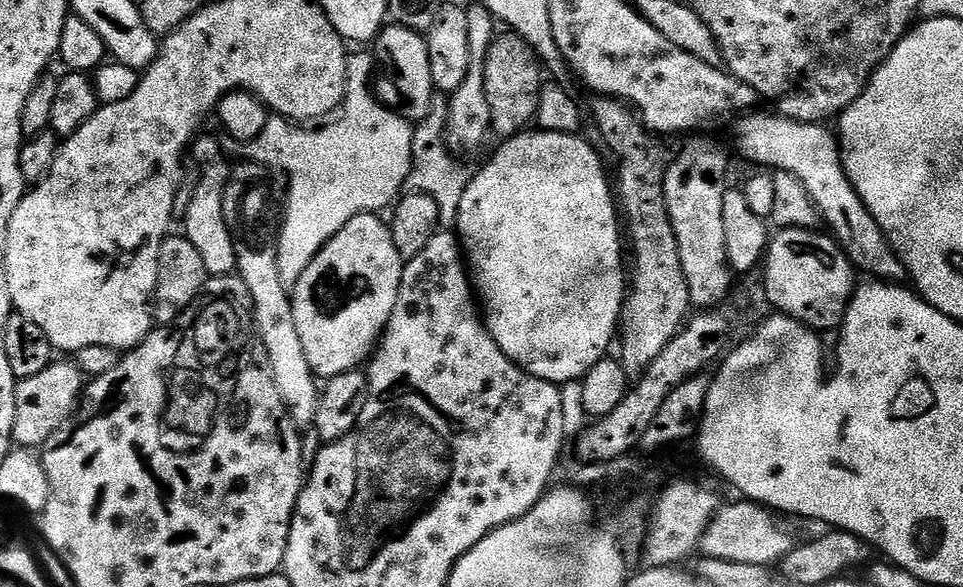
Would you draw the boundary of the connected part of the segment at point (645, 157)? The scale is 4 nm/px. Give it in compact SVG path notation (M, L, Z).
M596 96L593 101L592 120L600 127L601 138L620 163L618 204L626 221L627 239L628 236L632 239L632 252L636 255L636 273L633 276L631 273L630 291L622 313L618 359L628 377L639 378L685 327L690 316L688 308L693 307L686 274L682 274L678 238L674 238L674 226L668 217L664 197L670 151L664 145L667 143L659 135L649 132L639 115L624 101L610 96Z

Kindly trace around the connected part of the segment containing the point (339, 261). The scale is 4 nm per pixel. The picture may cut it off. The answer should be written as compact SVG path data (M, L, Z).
M370 212L350 218L350 222L315 253L317 256L305 266L296 288L294 284L291 289L294 322L302 338L302 350L306 350L306 362L310 362L317 378L357 371L375 353L394 314L406 261L398 254L398 246L394 246L391 227L380 219L379 215Z

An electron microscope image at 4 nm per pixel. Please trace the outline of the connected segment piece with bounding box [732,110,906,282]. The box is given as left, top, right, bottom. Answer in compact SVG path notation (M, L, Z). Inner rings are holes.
M761 110L753 111L751 114L745 114L739 119L735 121L734 127L736 129L732 132L732 144L734 147L736 147L736 152L738 155L741 156L744 160L749 160L752 164L761 164L761 169L764 170L779 170L782 172L789 172L790 174L794 174L794 178L798 178L802 182L802 186L806 190L806 194L809 196L809 198L812 199L812 203L816 205L817 213L822 217L823 223L824 220L826 223L828 223L827 231L831 233L833 237L838 241L840 249L848 255L848 261L852 263L853 269L857 273L863 274L865 272L865 277L868 278L875 278L877 281L880 282L900 282L905 279L906 273L904 270L904 264L901 262L900 259L896 257L896 252L893 250L893 248L890 246L890 242L887 240L887 238L884 237L882 234L882 230L878 226L878 222L874 222L874 218L870 214L870 210L865 206L865 204L862 202L862 198L856 193L854 190L854 186L850 182L850 178L846 174L846 170L844 169L844 153L842 151L842 145L838 139L837 133L835 131L832 132L830 129L828 129L828 126L825 126L824 124L811 124L810 122L798 122L794 118L790 118L789 116L781 116L779 114L773 114L771 111L768 112L760 112Z

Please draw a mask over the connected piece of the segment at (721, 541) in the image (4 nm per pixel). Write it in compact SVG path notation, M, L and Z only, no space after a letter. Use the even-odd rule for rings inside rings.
M747 498L739 502L741 504L725 503L717 512L704 535L703 555L709 560L742 562L746 566L779 565L797 548L798 540L792 537L791 530L780 521L783 519L775 511Z

